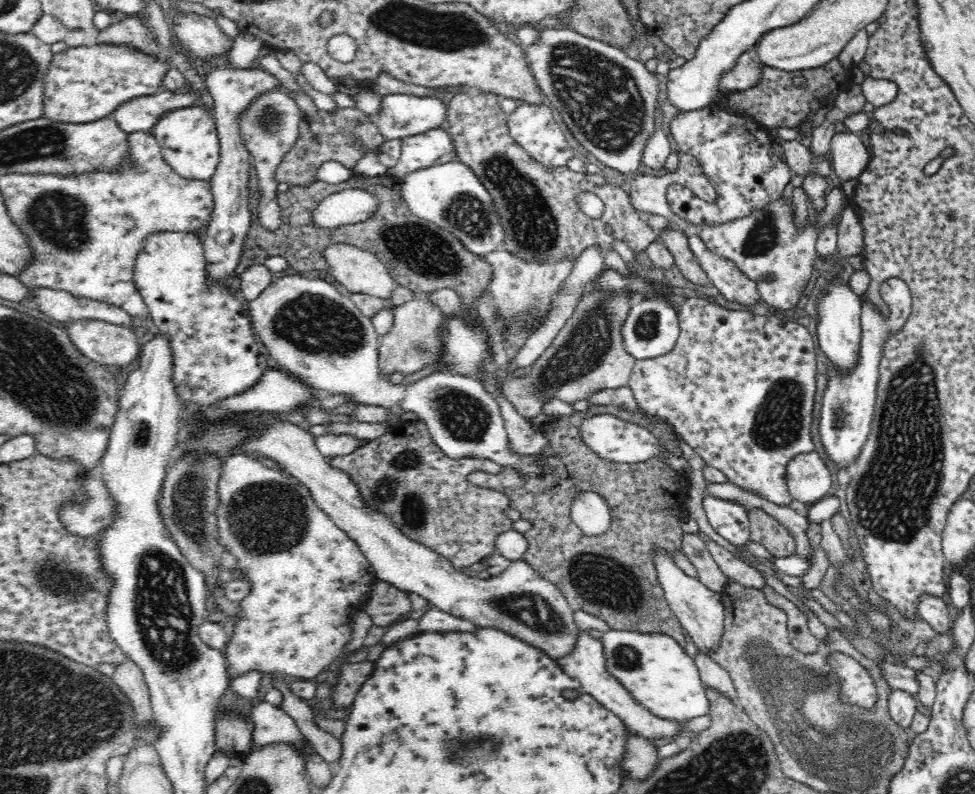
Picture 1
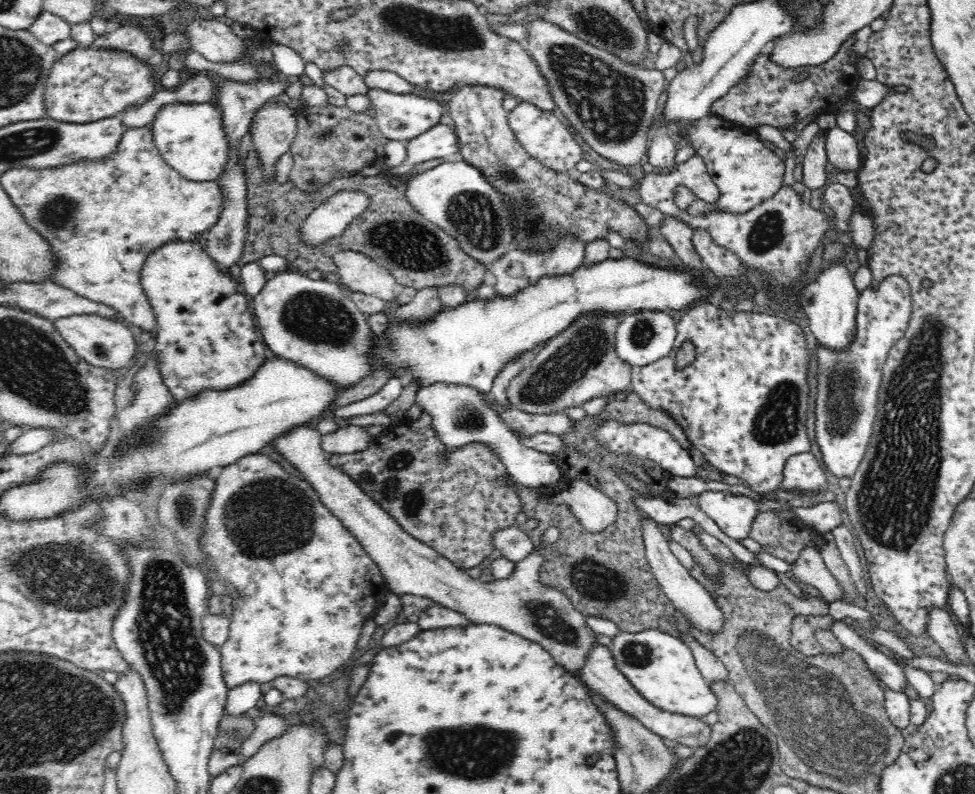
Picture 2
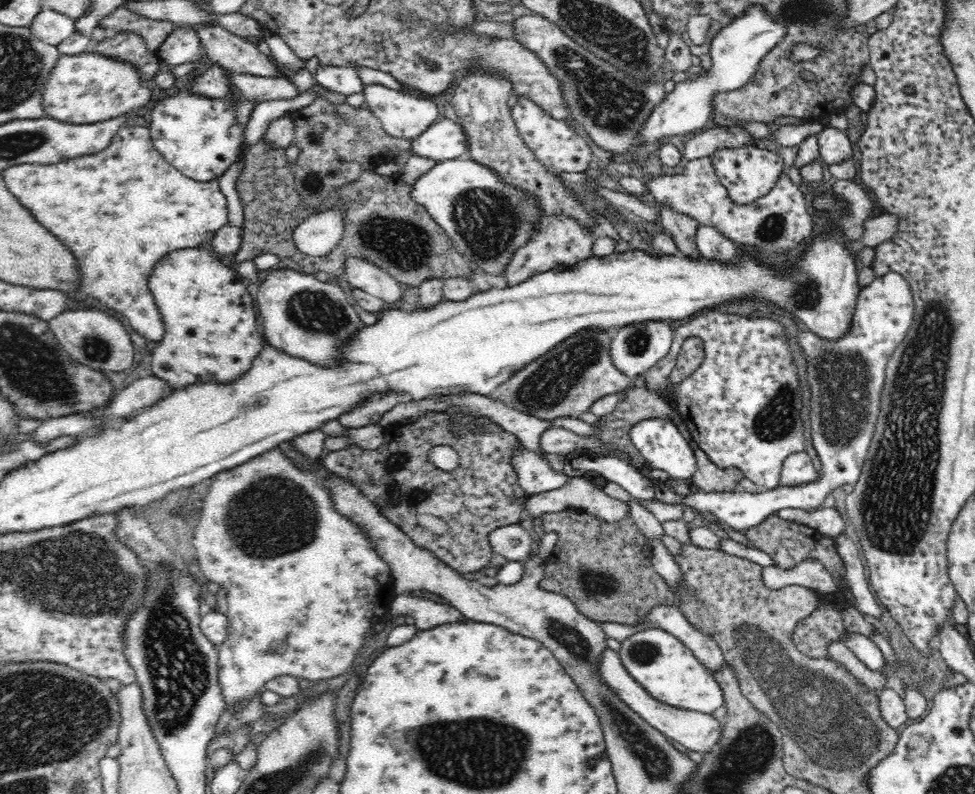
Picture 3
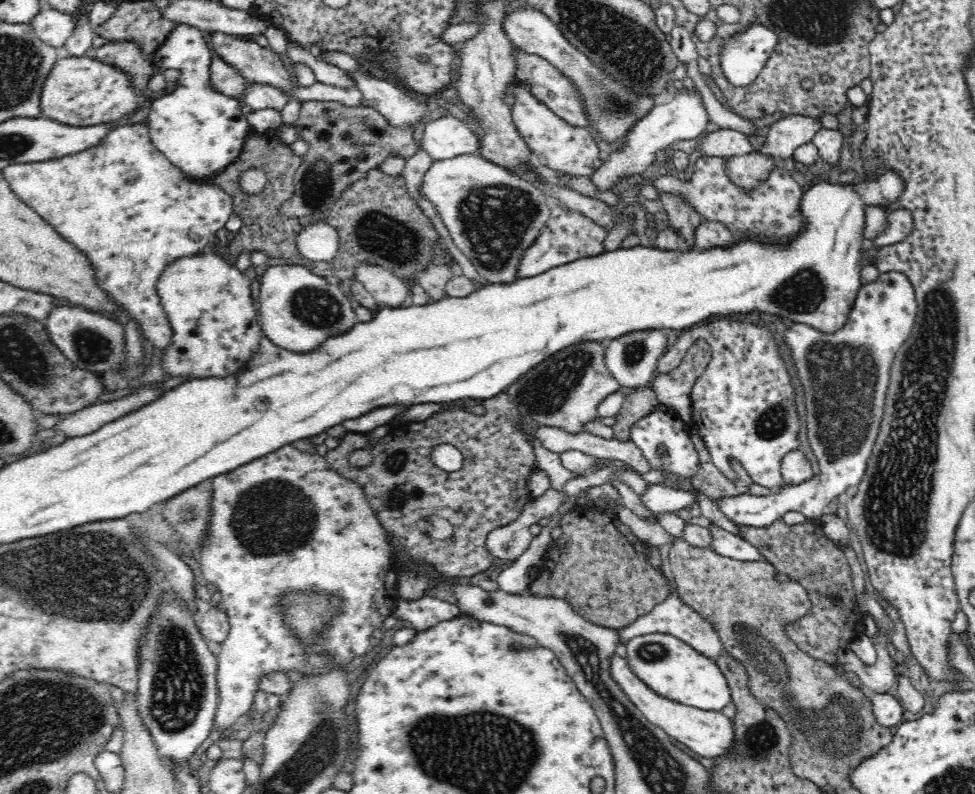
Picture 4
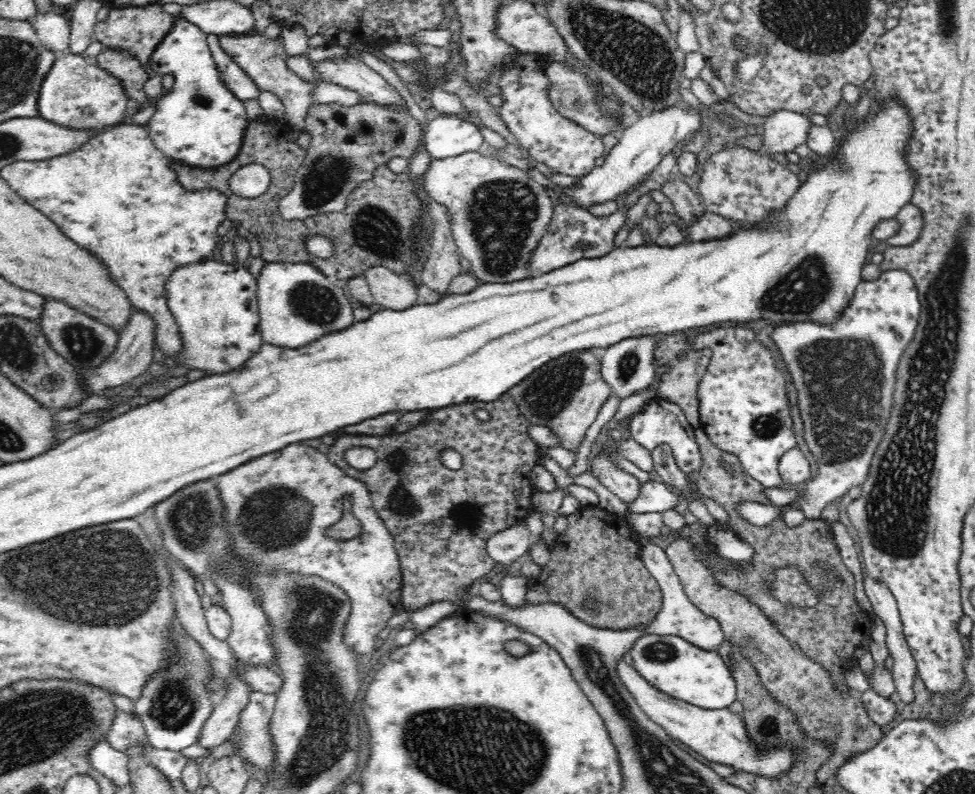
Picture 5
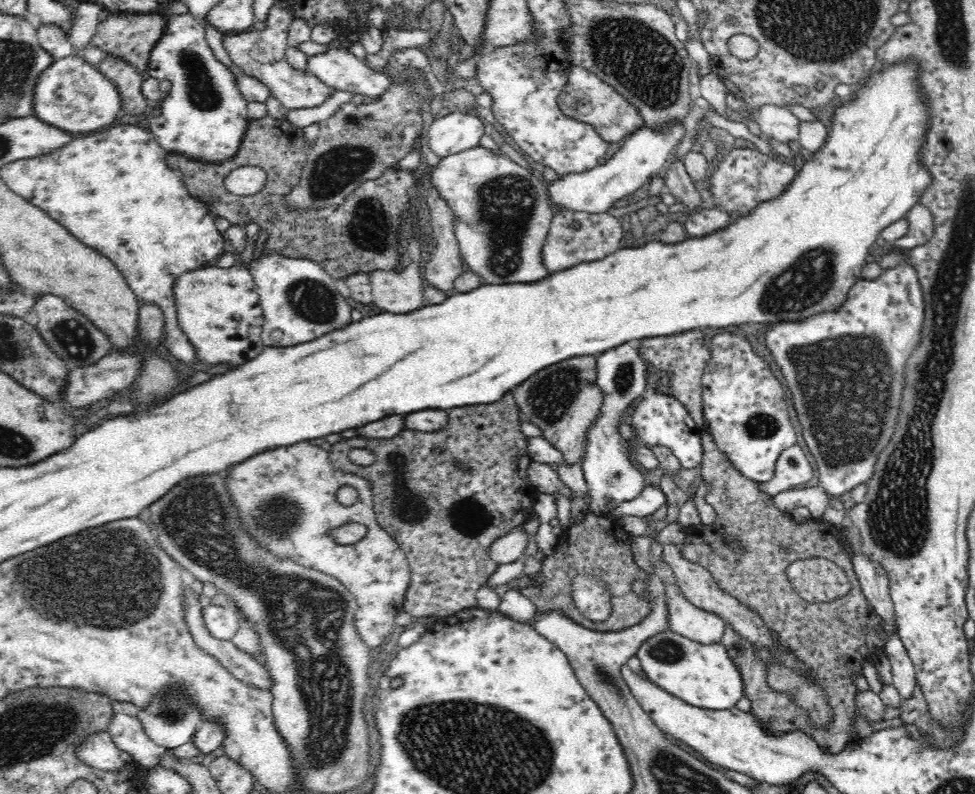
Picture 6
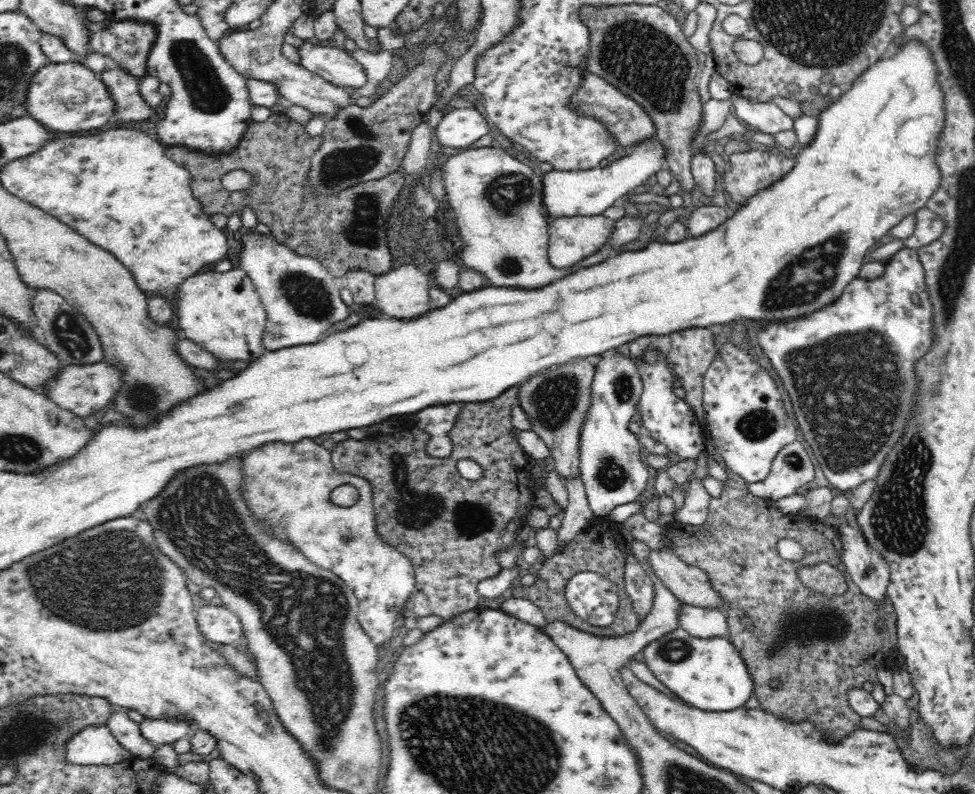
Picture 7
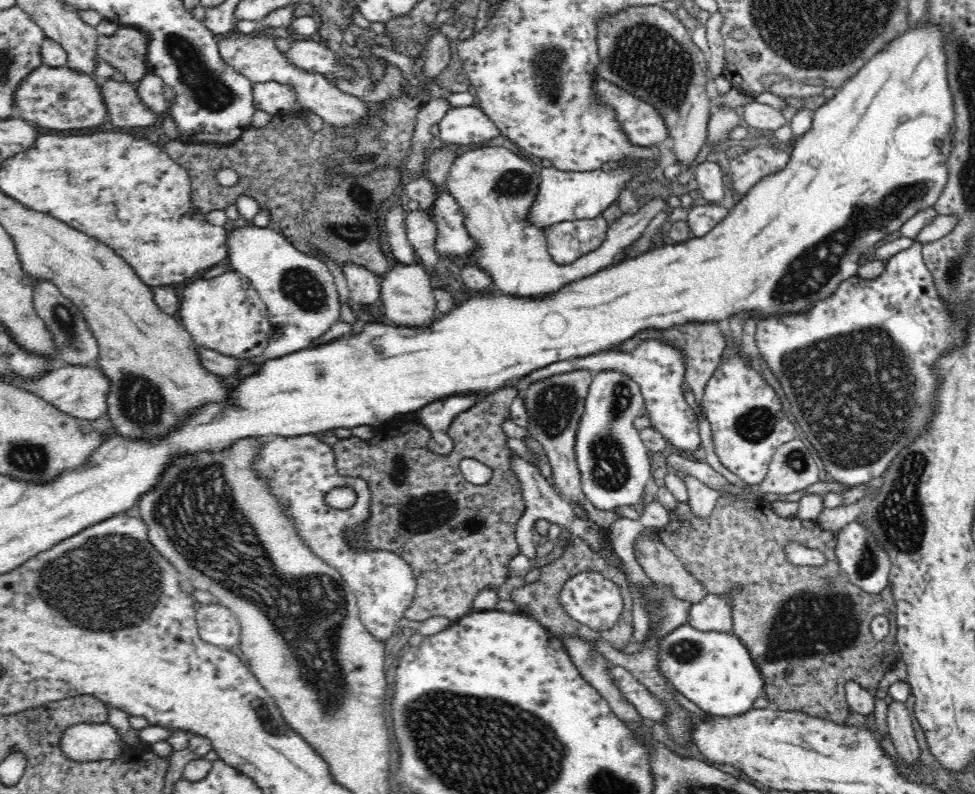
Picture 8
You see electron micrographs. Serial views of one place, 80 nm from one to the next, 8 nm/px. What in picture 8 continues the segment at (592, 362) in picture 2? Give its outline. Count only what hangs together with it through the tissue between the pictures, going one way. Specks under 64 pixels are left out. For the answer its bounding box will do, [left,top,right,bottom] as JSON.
[521,368,618,528]

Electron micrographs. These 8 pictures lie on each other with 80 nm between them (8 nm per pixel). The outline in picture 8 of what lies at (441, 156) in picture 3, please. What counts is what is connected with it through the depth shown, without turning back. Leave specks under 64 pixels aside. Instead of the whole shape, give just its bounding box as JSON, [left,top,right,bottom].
[439,103,502,147]

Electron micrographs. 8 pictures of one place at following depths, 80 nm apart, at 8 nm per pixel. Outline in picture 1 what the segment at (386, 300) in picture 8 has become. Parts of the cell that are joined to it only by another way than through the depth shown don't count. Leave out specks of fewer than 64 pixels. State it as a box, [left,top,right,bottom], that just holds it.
[321,241,397,298]

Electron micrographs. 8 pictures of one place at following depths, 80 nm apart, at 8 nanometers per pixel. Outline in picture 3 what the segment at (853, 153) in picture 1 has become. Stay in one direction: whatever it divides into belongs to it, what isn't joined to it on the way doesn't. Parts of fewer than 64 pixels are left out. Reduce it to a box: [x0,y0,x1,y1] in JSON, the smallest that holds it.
[818,127,852,164]

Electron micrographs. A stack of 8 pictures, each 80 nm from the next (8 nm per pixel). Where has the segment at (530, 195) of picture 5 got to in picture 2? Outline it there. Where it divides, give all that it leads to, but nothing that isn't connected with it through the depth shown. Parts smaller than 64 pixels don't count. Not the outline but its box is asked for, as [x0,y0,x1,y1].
[405,161,514,266]

